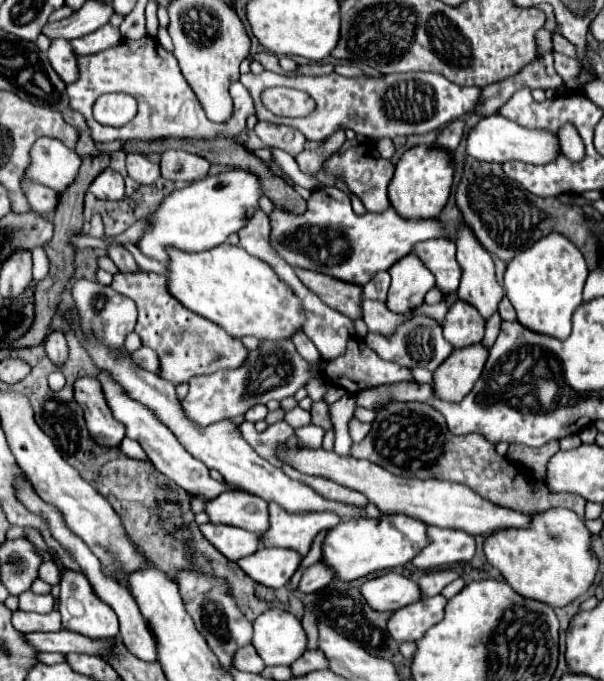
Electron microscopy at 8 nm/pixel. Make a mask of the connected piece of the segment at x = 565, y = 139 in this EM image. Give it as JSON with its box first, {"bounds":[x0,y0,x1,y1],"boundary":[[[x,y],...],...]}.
{"bounds":[557,124,585,162],"boundary":[[[565,124],[559,128],[557,132],[559,142],[561,142],[561,150],[563,154],[571,160],[571,162],[581,162],[585,158],[585,146],[583,140],[579,136],[579,132],[575,130],[573,124]]]}

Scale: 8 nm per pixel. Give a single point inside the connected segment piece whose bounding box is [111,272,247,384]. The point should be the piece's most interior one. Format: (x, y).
(187, 345)

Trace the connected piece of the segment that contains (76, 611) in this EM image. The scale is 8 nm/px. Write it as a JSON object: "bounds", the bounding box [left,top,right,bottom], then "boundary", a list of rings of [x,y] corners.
{"bounds":[59,570,119,638],"boundary":[[[71,570],[65,572],[63,582],[61,582],[59,612],[63,618],[63,628],[69,628],[87,638],[109,638],[109,636],[119,634],[119,622],[117,622],[115,612],[105,602],[101,602],[101,598],[93,592],[89,580],[83,574],[73,574]]]}

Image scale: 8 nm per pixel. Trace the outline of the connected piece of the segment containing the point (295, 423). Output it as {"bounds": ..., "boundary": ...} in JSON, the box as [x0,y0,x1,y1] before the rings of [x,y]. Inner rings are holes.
{"bounds":[285,406,311,428],"boundary":[[[295,406],[293,410],[289,410],[285,414],[285,420],[293,426],[293,428],[301,428],[301,426],[307,426],[311,422],[311,414],[307,410],[303,410],[301,406]]]}

